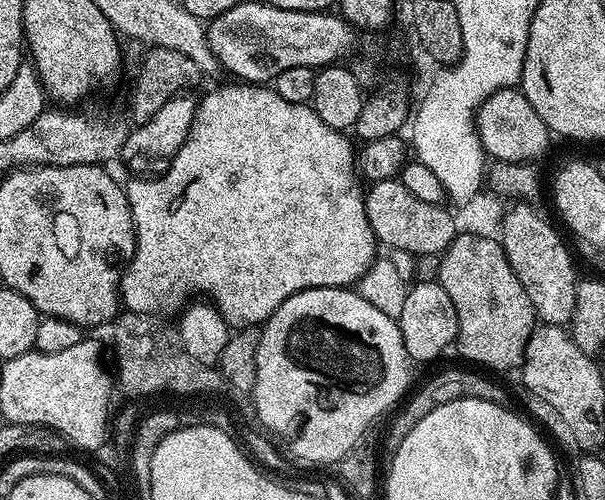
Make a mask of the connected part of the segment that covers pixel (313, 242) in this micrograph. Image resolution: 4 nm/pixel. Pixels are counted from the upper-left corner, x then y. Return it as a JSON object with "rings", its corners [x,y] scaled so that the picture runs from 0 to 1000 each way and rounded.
{"rings":[[[380,162],[375,174],[360,174],[332,192],[311,274],[279,338],[253,354],[217,356],[217,366],[207,368],[208,400],[221,444],[221,510],[202,544],[195,572],[200,612],[233,630],[268,634],[261,630],[299,624],[322,594],[339,594],[374,636],[382,656],[398,658],[438,648],[464,606],[504,574],[579,574],[590,568],[598,548],[618,528],[621,480],[605,432],[605,394],[588,332],[588,294],[579,288],[577,276],[577,268],[536,250],[517,214],[469,202],[469,194],[440,170]]]}

